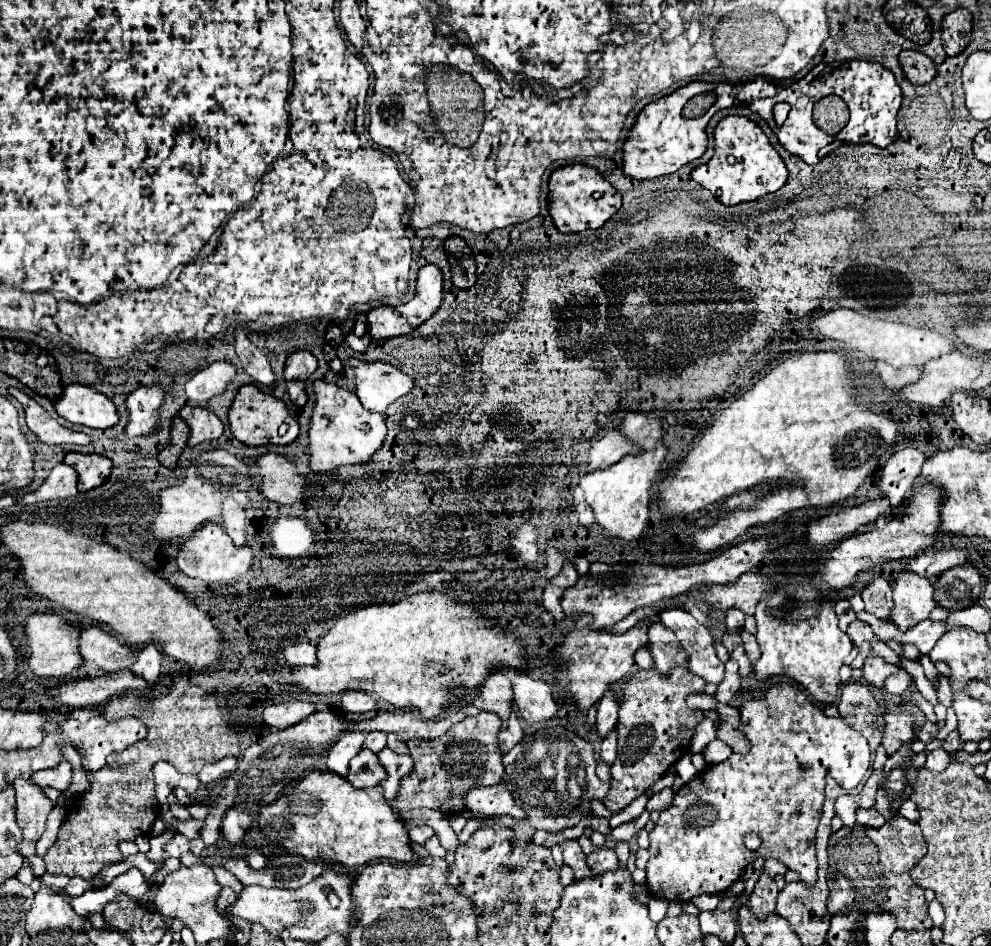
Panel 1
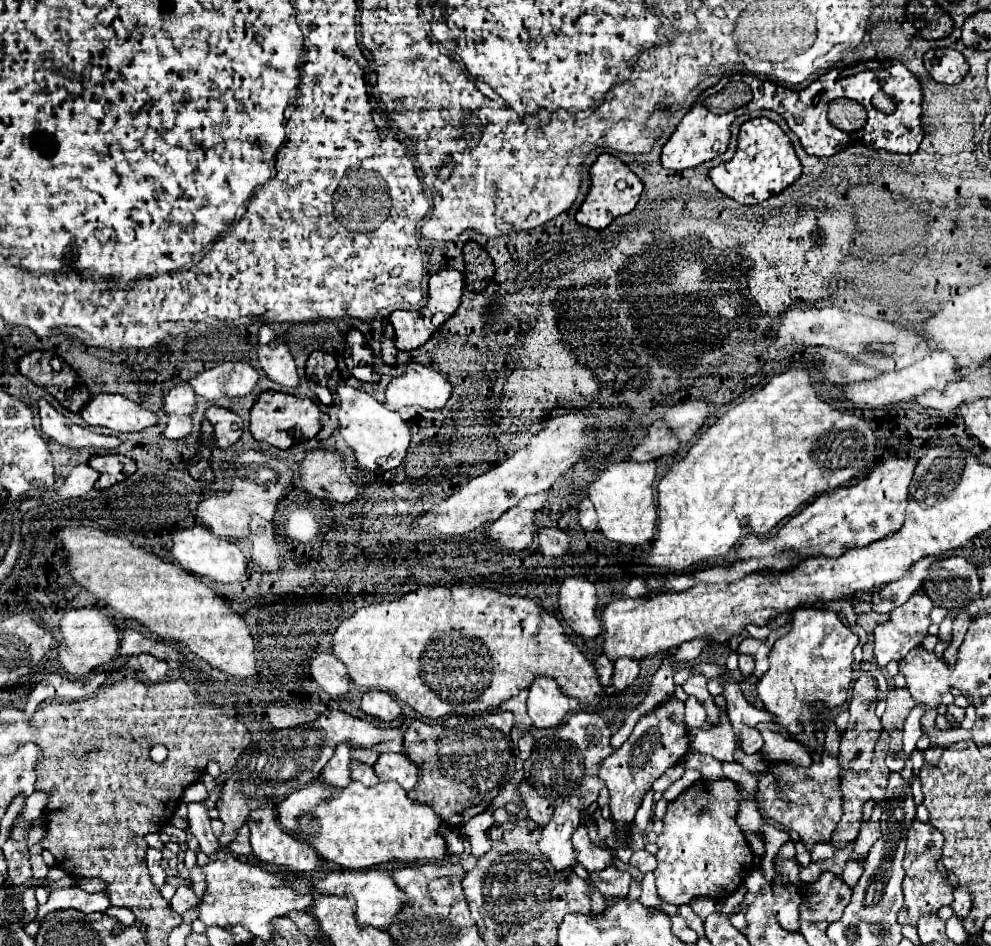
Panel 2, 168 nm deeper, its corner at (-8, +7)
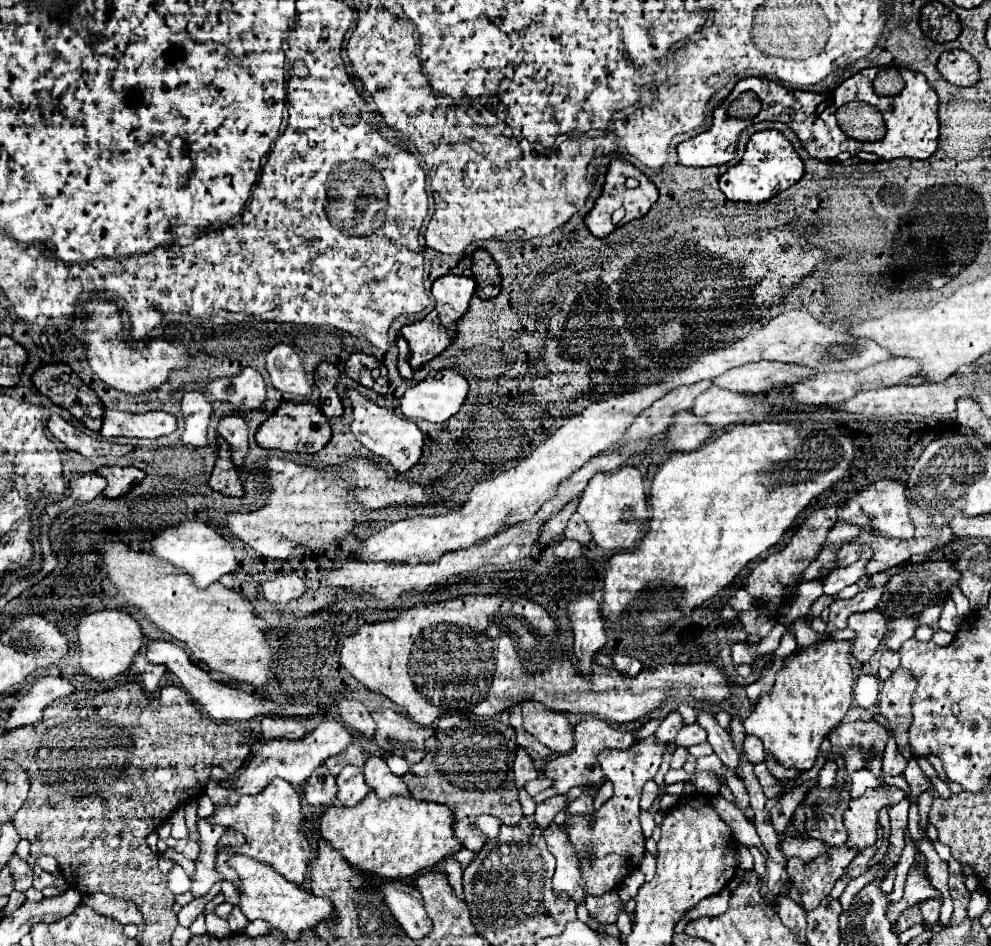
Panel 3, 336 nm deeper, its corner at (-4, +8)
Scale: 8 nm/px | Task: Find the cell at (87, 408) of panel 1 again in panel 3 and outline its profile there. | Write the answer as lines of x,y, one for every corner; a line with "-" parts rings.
104,411
104,425
100,435
104,437
138,437
158,439
176,431
176,417
164,411
150,411
144,415
132,415
122,411

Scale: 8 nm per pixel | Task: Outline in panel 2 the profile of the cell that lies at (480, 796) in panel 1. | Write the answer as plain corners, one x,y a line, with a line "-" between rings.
522,782
522,784
518,786
518,794
520,794
520,798
522,798
522,802
524,802
526,810
528,810
528,816
530,816
536,824
546,826
546,824
550,822
550,816
552,816
552,804
550,804
544,796
540,796
540,794
538,794
530,784
526,784
526,782

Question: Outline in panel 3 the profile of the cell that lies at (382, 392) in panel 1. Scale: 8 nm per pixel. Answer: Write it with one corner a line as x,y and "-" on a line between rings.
444,371
444,377
428,377
410,387
400,399
400,409
410,419
426,419
444,423
454,417
468,397
468,381
454,371

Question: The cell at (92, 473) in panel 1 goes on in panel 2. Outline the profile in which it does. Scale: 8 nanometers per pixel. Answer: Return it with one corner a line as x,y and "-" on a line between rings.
108,454
108,456
90,456
88,460
88,466
94,468
100,478
98,482
94,484
98,490
104,490
116,482
122,482
126,480
132,472
136,472
136,464
132,458
126,458
126,456
120,456
120,454

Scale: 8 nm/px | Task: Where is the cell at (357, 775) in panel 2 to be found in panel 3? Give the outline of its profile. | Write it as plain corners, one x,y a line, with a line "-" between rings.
344,767
338,775
338,803
344,807
358,805
368,795
368,785
362,775
362,767

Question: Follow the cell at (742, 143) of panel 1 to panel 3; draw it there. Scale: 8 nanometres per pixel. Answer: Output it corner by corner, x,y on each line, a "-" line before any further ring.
760,131
754,133
744,159
730,167
722,177
720,177
720,191
730,199
730,201
750,201
750,203
762,203
772,199
776,193
788,189
796,181
800,181
804,175
804,163
792,143
780,133
780,131

